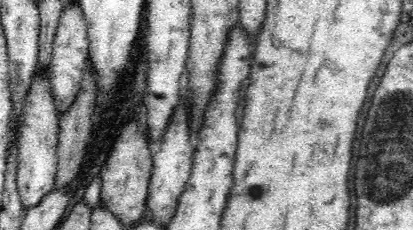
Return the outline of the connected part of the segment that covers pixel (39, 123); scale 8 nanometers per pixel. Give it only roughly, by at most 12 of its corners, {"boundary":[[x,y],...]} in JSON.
{"boundary":[[50,68],[26,99],[16,181],[24,212],[54,188],[60,118]]}

